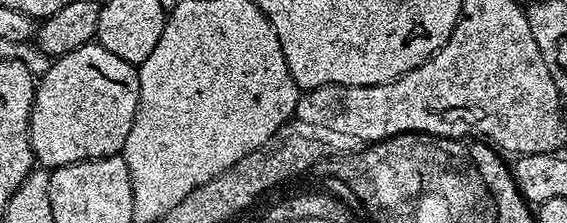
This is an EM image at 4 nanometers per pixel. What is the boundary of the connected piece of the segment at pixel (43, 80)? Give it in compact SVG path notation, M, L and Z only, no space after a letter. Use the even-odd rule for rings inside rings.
M95 41L53 58L48 64L47 73L39 76L36 96L32 102L32 120L28 122L35 162L41 168L51 169L121 154L126 137L130 137L130 125L134 125L139 88L139 70L133 64L122 61L122 57L114 57L110 49Z

